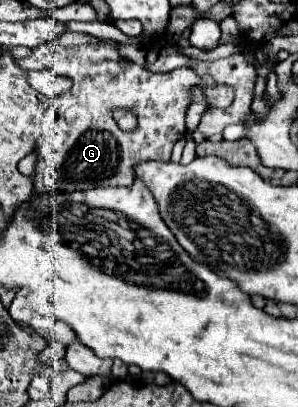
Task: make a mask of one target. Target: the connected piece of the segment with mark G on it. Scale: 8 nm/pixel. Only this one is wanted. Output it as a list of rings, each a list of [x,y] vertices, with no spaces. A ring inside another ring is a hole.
[[[106,41],[102,45],[80,45],[80,47],[64,47],[60,43],[44,43],[30,51],[28,57],[16,59],[20,69],[44,69],[50,67],[56,73],[68,77],[72,81],[72,89],[60,97],[58,107],[58,123],[52,129],[52,133],[46,133],[40,137],[36,145],[38,163],[34,169],[34,191],[36,193],[50,193],[50,191],[86,191],[94,187],[108,187],[108,185],[132,185],[134,181],[134,167],[142,161],[170,161],[172,147],[178,139],[184,137],[184,117],[192,103],[193,87],[200,87],[204,93],[204,99],[210,107],[228,107],[234,99],[234,89],[224,87],[224,83],[216,83],[209,86],[200,76],[188,68],[178,68],[164,74],[138,73],[138,67],[134,63],[128,63],[124,69],[120,65],[120,55],[116,51],[116,45],[112,41]],[[114,109],[128,109],[134,111],[138,119],[138,127],[132,133],[124,133],[118,123],[114,121],[112,111]]]

